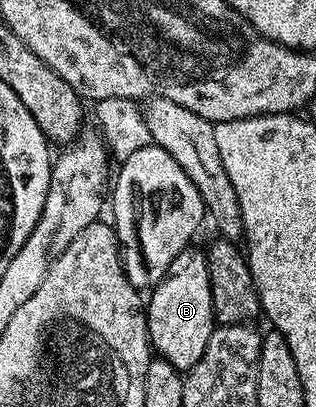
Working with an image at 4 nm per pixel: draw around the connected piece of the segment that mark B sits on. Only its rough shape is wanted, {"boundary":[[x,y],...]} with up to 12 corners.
{"boundary":[[182,250],[144,306],[153,353],[190,371],[216,328],[206,255]]}

